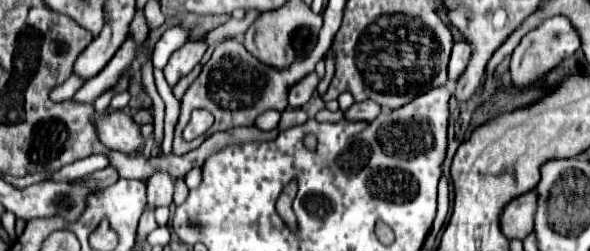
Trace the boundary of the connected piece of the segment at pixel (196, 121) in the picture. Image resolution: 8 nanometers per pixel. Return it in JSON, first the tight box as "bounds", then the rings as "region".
{"bounds":[182,110,214,140],"region":[[[194,110],[182,136],[186,140],[194,140],[196,136],[202,136],[212,126],[212,122],[214,122],[214,118],[212,118],[212,114],[208,110]]]}

